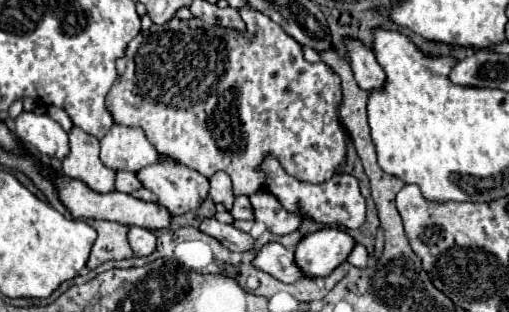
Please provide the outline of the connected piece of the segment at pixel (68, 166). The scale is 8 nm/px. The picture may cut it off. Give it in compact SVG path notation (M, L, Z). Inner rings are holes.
M83 129L69 131L71 153L63 159L63 175L87 183L93 191L115 191L115 171L99 159L99 139L87 135Z

